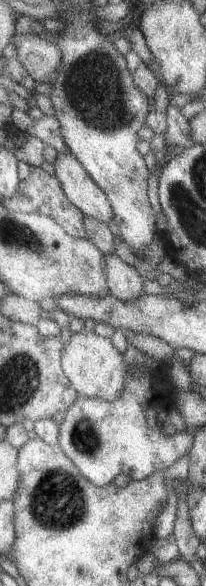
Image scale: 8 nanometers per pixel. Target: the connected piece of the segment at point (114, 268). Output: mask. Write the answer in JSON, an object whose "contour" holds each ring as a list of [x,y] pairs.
{"contour":[[[116,253],[109,254],[107,258],[107,283],[110,293],[123,300],[123,302],[133,302],[146,294],[143,292],[145,279],[135,266],[124,262]]]}

